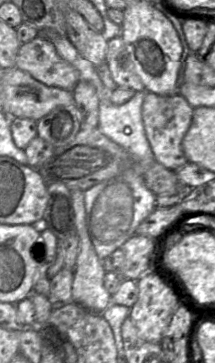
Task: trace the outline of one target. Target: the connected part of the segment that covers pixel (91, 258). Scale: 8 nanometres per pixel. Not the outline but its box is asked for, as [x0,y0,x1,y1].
[70,189,112,313]

